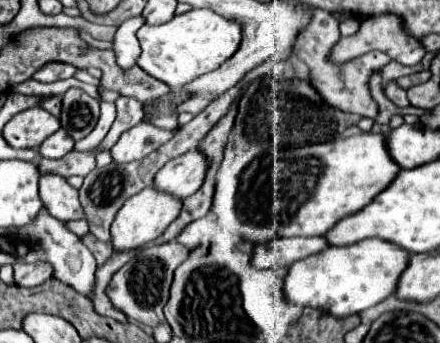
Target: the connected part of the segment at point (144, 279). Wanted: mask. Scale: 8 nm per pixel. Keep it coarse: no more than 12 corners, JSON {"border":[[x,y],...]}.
{"border":[[179,241],[139,251],[113,275],[107,295],[139,323],[165,319]]}

